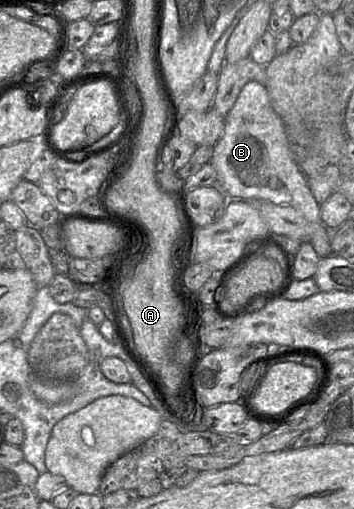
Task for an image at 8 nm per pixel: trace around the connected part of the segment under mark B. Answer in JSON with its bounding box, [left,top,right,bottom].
[210,81,332,257]

